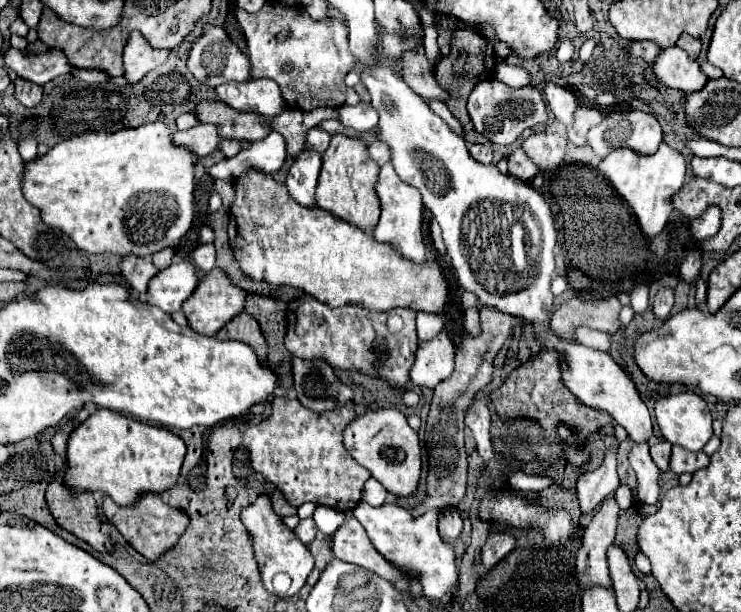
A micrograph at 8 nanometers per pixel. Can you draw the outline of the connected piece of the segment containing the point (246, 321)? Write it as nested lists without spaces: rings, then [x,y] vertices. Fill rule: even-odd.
[[[241,313],[237,315],[235,319],[231,319],[219,333],[217,337],[221,341],[243,341],[247,343],[249,347],[253,347],[253,351],[257,353],[259,361],[265,363],[267,361],[267,343],[261,335],[261,329],[259,329],[259,323],[255,319],[251,319],[247,313]]]

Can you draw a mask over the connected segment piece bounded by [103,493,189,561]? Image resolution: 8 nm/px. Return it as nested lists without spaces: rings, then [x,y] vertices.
[[[143,493],[133,505],[127,505],[127,507],[121,507],[113,499],[105,497],[103,513],[119,529],[119,533],[125,537],[125,541],[149,561],[155,561],[165,551],[169,551],[177,543],[179,535],[185,531],[185,527],[189,523],[189,517],[181,509],[169,507],[167,503],[161,501],[161,497],[157,493]]]

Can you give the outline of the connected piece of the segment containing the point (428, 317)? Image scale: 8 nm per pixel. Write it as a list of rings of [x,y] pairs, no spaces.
[[[417,313],[417,337],[419,341],[427,341],[433,339],[443,327],[443,319],[439,315],[431,315],[431,313]]]

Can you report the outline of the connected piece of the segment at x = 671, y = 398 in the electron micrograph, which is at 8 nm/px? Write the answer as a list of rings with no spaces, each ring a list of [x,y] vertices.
[[[673,393],[673,395],[665,395],[665,397],[657,399],[655,417],[657,417],[657,425],[661,429],[661,435],[669,443],[681,445],[689,451],[701,451],[707,445],[707,441],[713,437],[709,407],[703,401],[703,397],[697,393]]]

